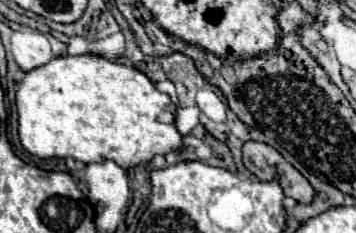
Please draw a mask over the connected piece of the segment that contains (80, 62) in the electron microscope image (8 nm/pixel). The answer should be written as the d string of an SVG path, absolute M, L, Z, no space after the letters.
M96 54L58 56L26 72L16 88L16 108L20 142L36 158L76 158L84 164L114 160L118 166L132 168L152 160L156 154L178 150L182 144L182 134L176 126L156 120L164 108L172 114L176 112L170 96L158 92L150 78L134 66L124 66Z

